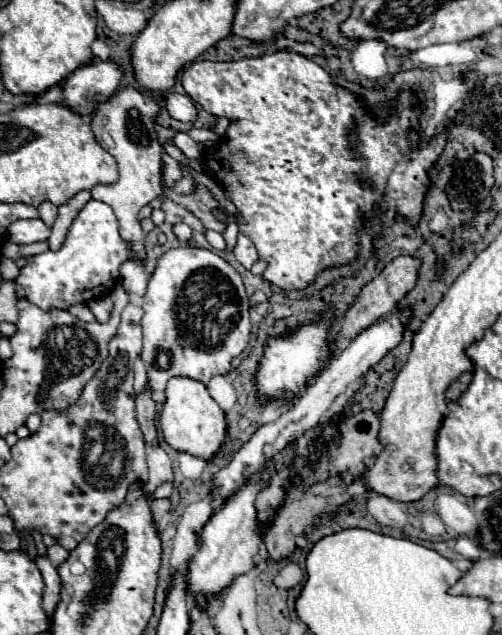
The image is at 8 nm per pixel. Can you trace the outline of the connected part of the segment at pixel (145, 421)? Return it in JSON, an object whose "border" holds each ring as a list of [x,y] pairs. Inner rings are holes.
{"border":[[[145,385],[145,389],[137,395],[137,421],[141,425],[141,431],[145,435],[147,443],[157,441],[157,429],[155,429],[155,401],[153,401],[153,389]]]}

